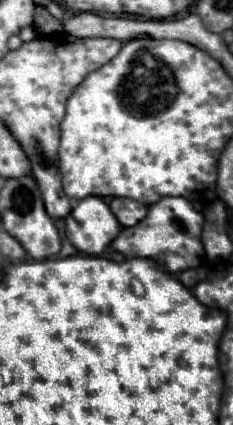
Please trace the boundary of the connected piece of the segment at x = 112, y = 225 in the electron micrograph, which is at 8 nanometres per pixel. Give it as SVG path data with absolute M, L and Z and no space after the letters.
M101 197L77 201L71 217L73 219L65 219L67 239L87 255L101 255L121 231L117 217Z

